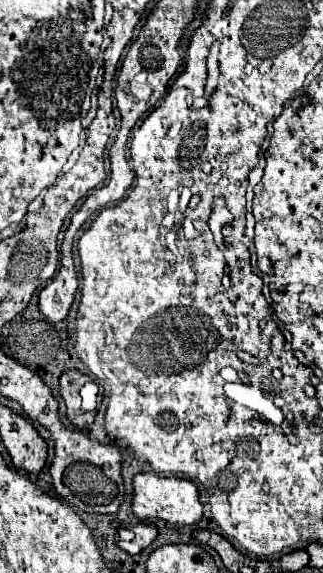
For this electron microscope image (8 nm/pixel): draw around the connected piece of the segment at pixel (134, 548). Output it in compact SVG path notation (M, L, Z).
M138 522L138 524L134 526L134 532L136 532L136 538L134 538L132 542L124 542L124 540L118 542L118 546L120 546L122 550L126 550L128 554L140 554L140 552L142 552L144 548L148 548L148 546L154 542L154 538L158 536L156 526L154 526L154 524L148 524L148 522Z

